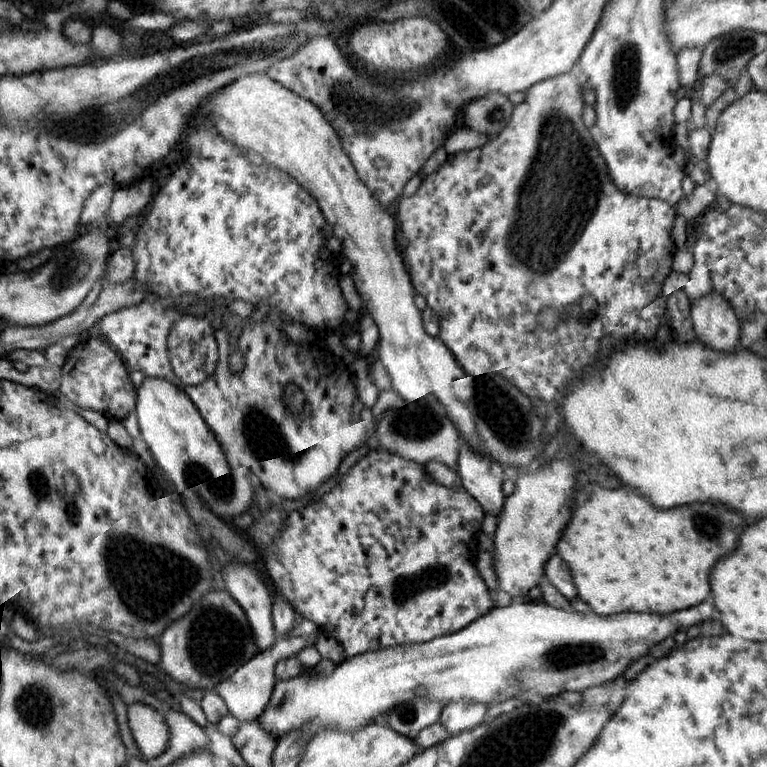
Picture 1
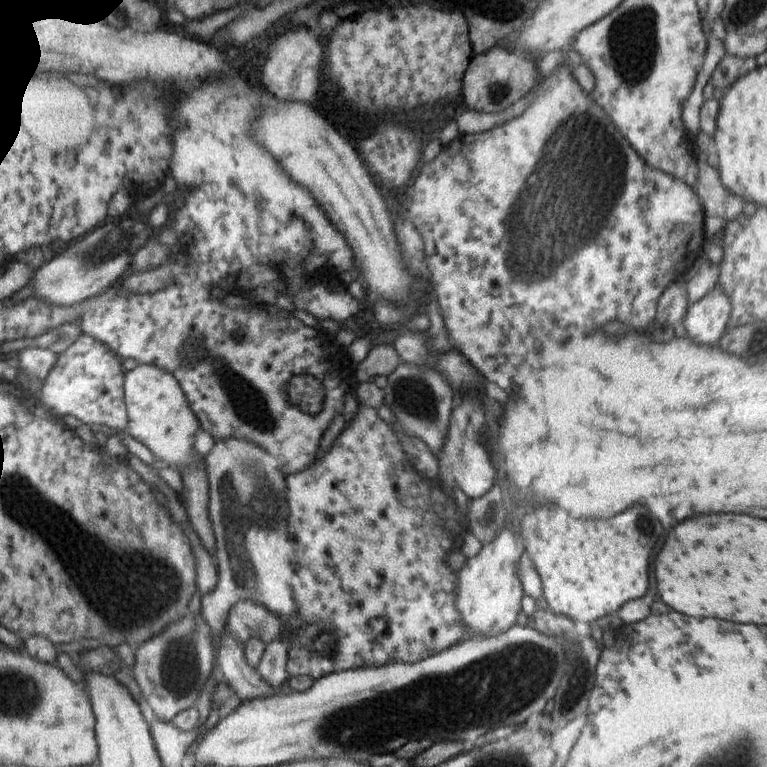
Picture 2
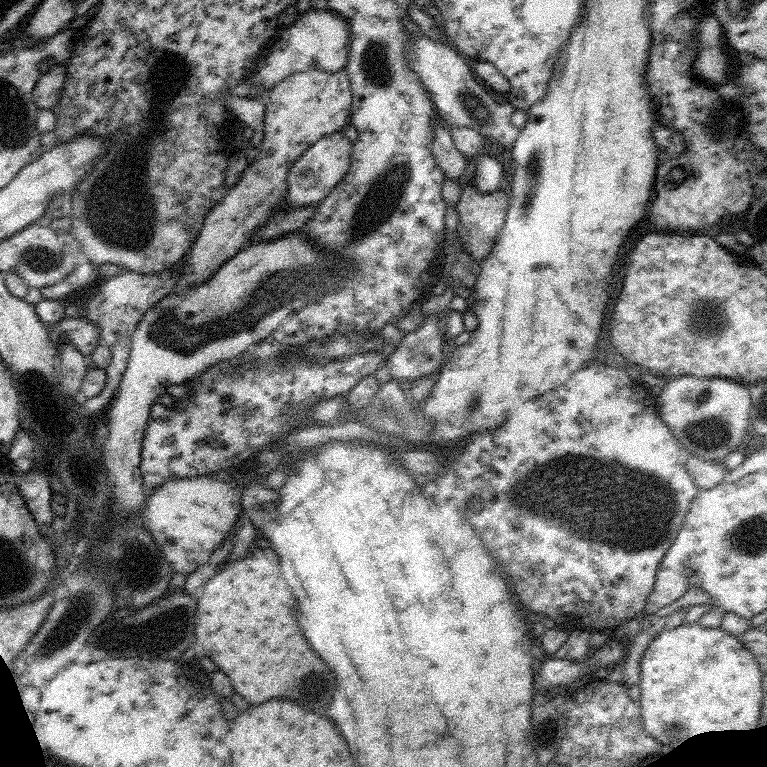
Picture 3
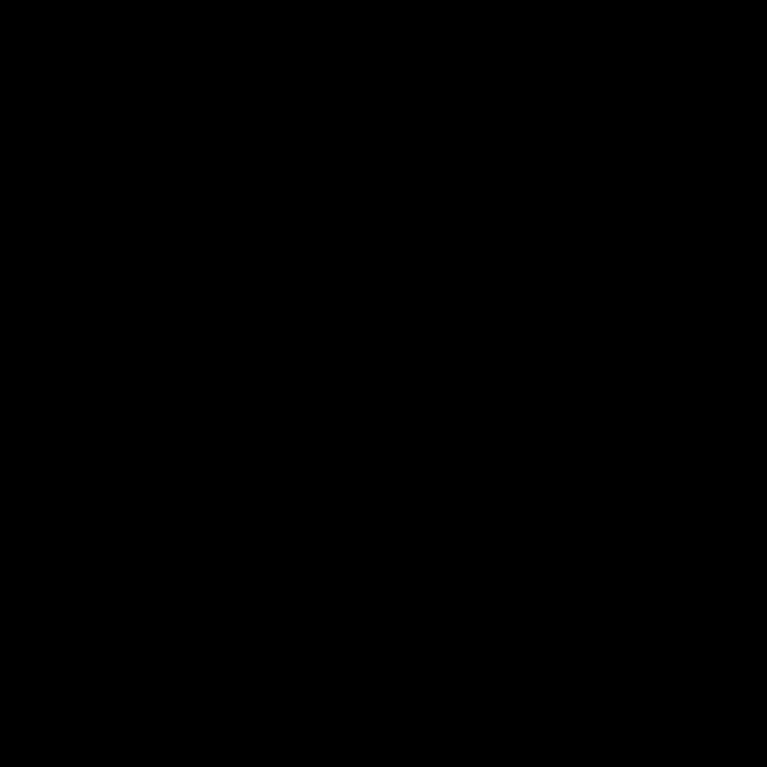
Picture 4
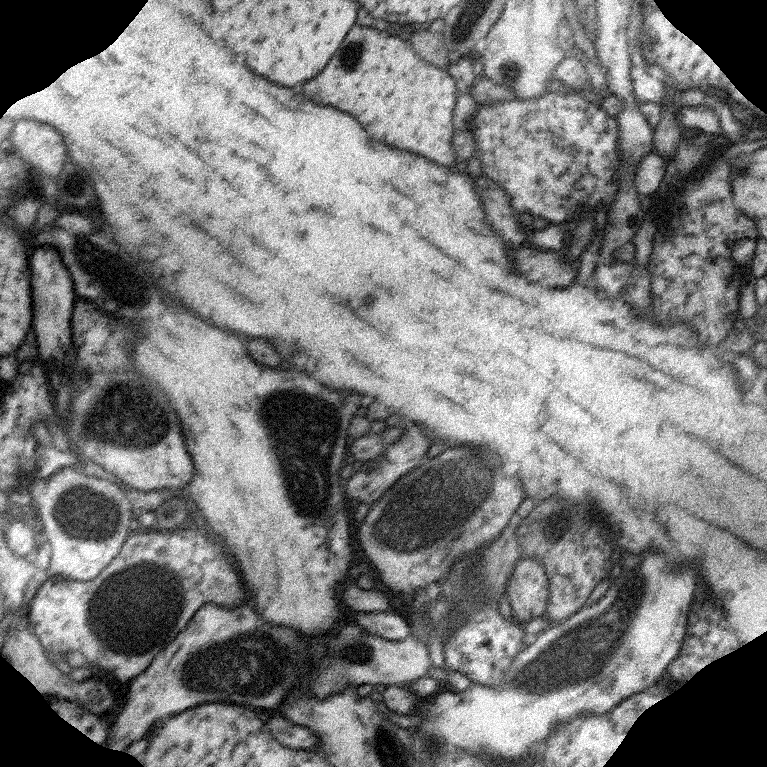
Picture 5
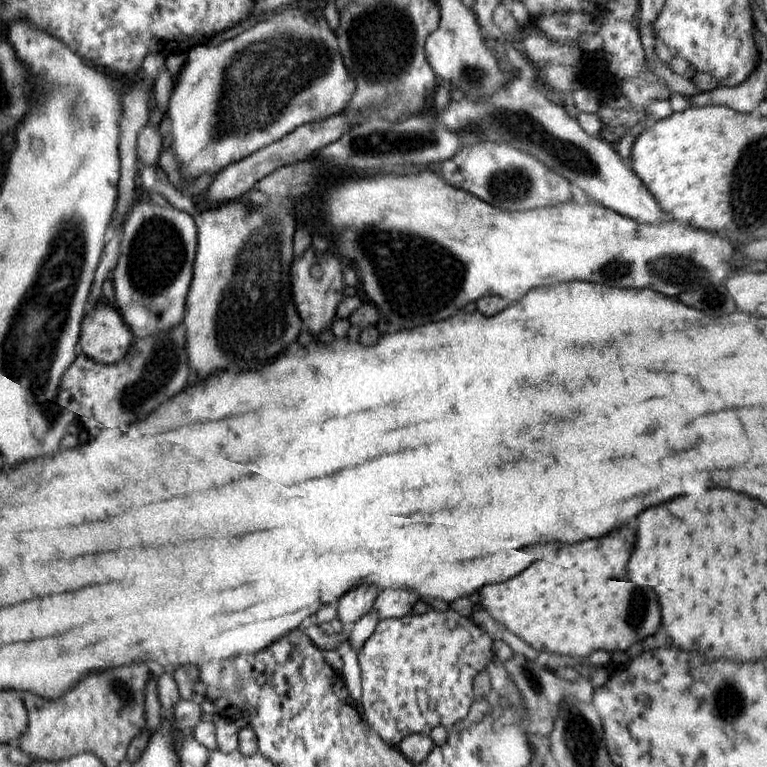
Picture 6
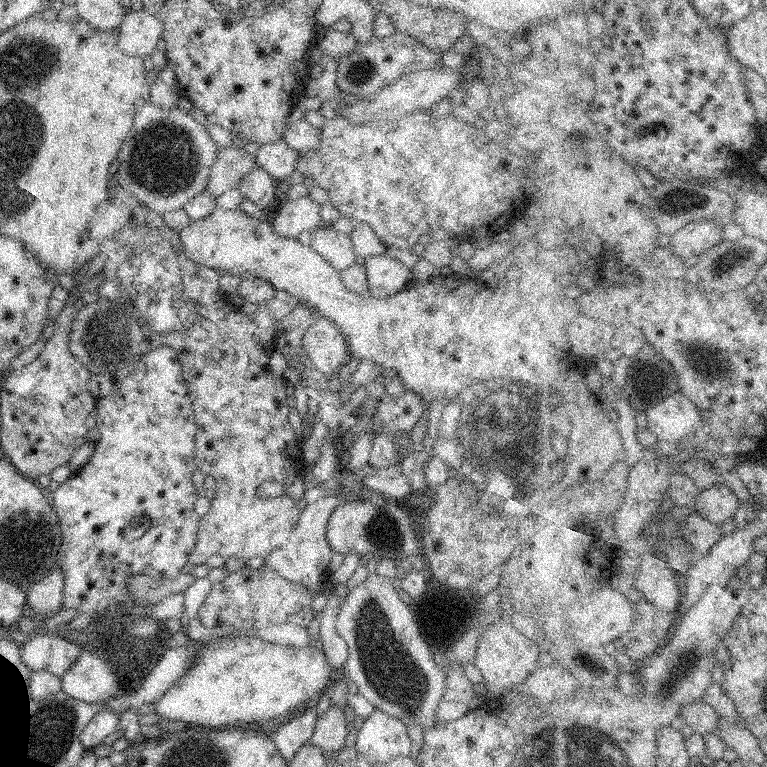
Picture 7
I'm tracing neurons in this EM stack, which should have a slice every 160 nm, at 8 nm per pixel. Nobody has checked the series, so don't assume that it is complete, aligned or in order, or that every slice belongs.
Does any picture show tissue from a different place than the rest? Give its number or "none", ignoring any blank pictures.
7

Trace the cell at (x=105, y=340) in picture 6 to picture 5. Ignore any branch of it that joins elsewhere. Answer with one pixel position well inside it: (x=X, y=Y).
(x=527, y=589)

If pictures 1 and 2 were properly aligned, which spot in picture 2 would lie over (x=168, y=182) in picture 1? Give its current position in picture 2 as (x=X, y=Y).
(x=182, y=189)

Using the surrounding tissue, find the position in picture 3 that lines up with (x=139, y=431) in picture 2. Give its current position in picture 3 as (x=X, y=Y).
(x=271, y=173)

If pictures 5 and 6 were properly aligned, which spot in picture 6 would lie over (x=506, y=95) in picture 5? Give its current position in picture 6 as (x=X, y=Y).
(x=488, y=665)

